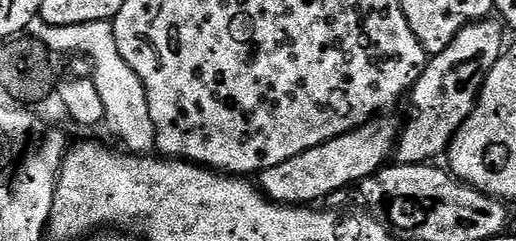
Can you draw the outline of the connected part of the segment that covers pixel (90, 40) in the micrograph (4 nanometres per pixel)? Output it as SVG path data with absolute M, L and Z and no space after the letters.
M107 21L79 23L78 25L42 24L40 28L41 30L36 30L35 36L38 41L42 41L48 47L50 53L54 55L60 55L60 53L82 53L93 64L91 80L95 83L95 87L99 91L99 99L103 99L105 107L103 125L104 128L109 128L110 135L118 141L116 144L122 150L130 153L138 155L152 154L157 144L157 132L155 131L155 123L151 123L151 107L147 103L147 91L143 87L139 75L135 75L135 71L131 71L131 67L127 67L127 59L123 59L123 55L119 55L119 47L115 47L112 24Z

